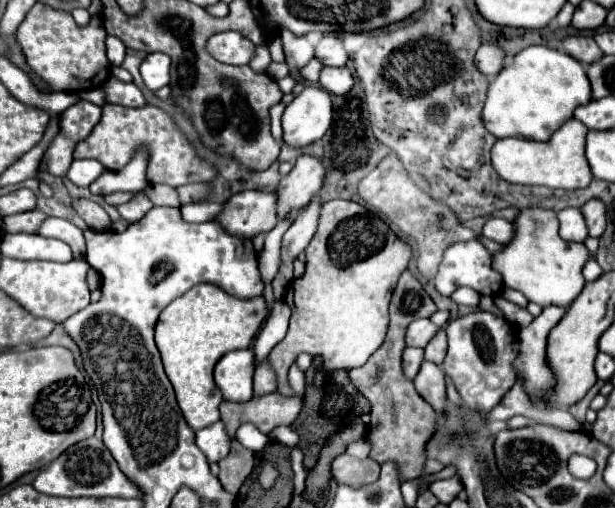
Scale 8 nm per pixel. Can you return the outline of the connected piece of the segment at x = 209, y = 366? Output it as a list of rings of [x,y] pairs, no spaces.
[[[211,283],[191,287],[185,295],[165,307],[157,321],[155,341],[167,377],[175,387],[179,407],[191,429],[199,431],[219,421],[219,403],[223,401],[223,395],[213,381],[213,367],[225,353],[233,349],[247,349],[267,315],[269,311],[263,297],[239,299],[223,293],[223,289]]]

